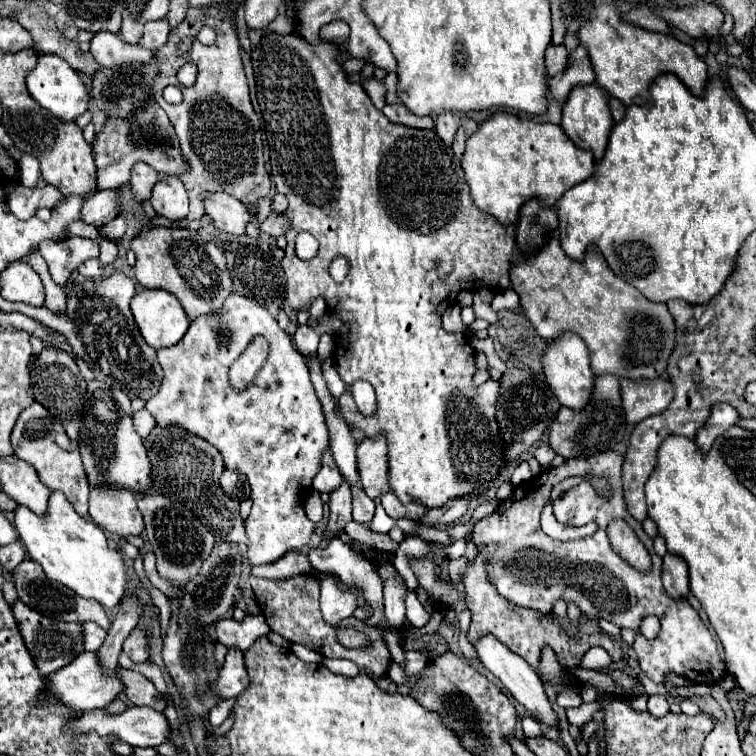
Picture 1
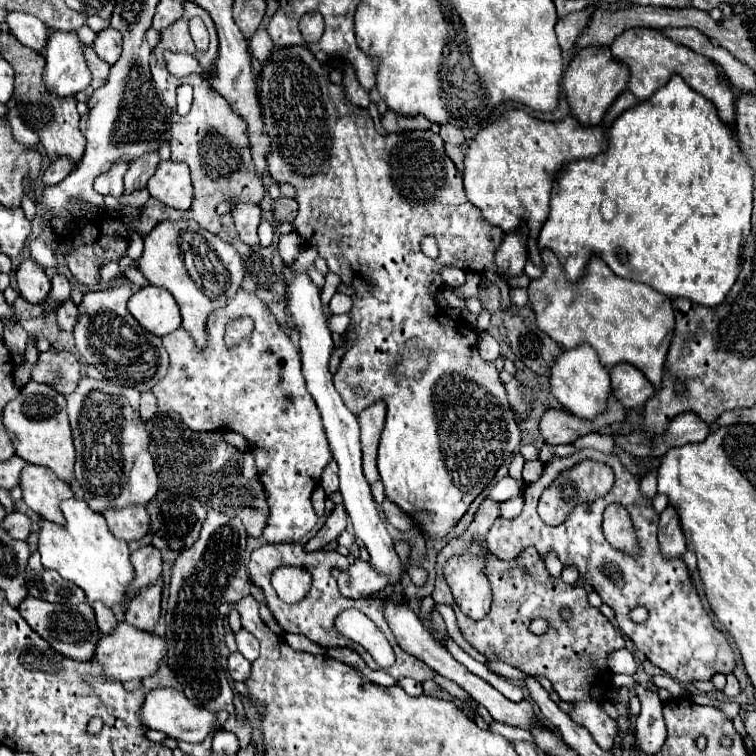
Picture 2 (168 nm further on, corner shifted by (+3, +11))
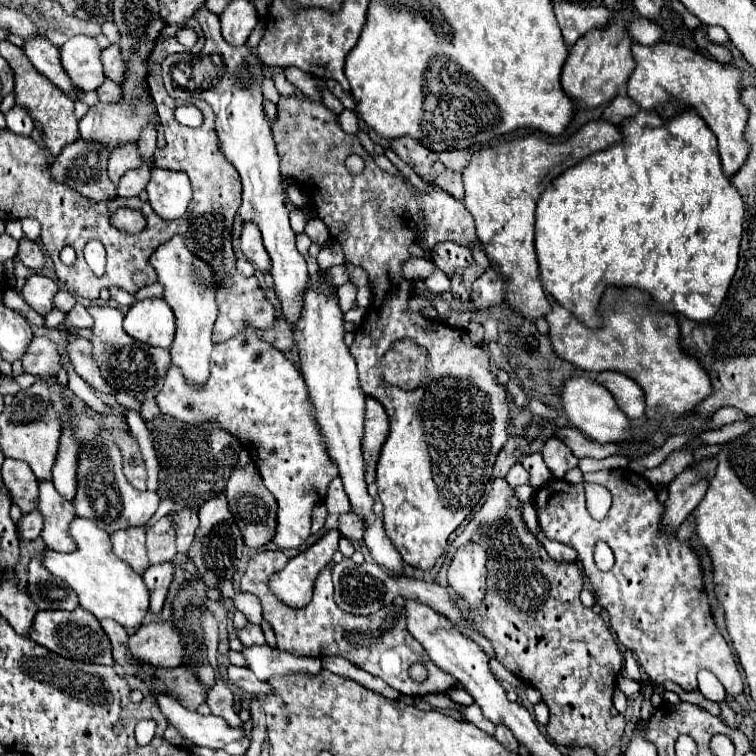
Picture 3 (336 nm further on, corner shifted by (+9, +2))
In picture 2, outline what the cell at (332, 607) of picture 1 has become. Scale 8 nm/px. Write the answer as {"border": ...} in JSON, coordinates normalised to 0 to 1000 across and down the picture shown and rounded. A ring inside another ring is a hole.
{"border":[[[467,739],[464,747],[448,761],[448,782],[462,792],[480,792],[488,787],[507,784],[515,774],[507,758],[499,758],[488,742]]]}

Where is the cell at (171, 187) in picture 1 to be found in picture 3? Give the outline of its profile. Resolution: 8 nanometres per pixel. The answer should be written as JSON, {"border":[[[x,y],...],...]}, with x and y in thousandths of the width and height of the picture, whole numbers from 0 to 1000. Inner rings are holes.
{"border":[[[202,222],[194,243],[197,270],[218,291],[234,291],[247,280],[253,267],[253,241],[245,228]]]}

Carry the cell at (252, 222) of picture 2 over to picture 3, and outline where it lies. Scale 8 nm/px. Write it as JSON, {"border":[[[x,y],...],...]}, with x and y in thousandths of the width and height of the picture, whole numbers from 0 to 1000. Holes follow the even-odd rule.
{"border":[[[335,294],[321,296],[316,328],[332,349],[337,349],[348,360],[356,360],[356,339],[351,336],[351,328],[345,320],[345,307],[340,304],[340,299],[335,299]]]}

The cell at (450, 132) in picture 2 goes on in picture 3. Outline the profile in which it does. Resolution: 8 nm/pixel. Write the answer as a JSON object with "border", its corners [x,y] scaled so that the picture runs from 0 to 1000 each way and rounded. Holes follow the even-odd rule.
{"border":[[[589,198],[581,204],[581,212],[597,225],[612,225],[620,214],[620,201],[618,198]]]}

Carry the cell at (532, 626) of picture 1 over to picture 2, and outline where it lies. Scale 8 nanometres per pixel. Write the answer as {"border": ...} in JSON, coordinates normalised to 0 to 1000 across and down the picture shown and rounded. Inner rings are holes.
{"border":[[[639,660],[618,702],[597,713],[581,729],[578,750],[575,750],[578,769],[570,790],[575,795],[583,795],[599,803],[604,813],[604,827],[612,843],[644,872],[668,874],[694,890],[724,896],[731,903],[731,911],[737,914],[742,927],[750,927],[758,933],[758,940],[753,943],[753,948],[761,956],[771,959],[784,972],[787,983],[795,991],[808,991],[819,964],[816,964],[816,956],[798,940],[798,922],[808,911],[808,893],[811,893],[803,880],[803,869],[806,864],[824,858],[827,848],[824,848],[824,840],[808,827],[808,821],[790,803],[779,800],[776,782],[771,779],[769,769],[763,769],[761,774],[753,774],[753,771],[745,771],[742,763],[729,763],[724,758],[721,742],[713,737],[713,729],[708,724],[697,724],[692,726],[692,731],[687,731],[681,742],[660,742],[655,737],[647,739],[644,761],[652,779],[652,800],[644,816],[628,821],[615,811],[610,811],[610,806],[599,798],[597,782],[586,763],[586,747],[604,729],[612,729],[623,716],[644,705],[652,689],[663,681],[660,668],[663,668],[660,663]],[[745,806],[755,808],[755,816],[750,821],[742,816]],[[710,816],[718,816],[726,824],[718,840],[708,840],[700,835],[702,821]]]}

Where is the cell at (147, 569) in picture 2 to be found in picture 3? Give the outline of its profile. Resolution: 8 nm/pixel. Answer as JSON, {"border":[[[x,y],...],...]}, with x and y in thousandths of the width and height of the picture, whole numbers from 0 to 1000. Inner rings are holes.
{"border":[[[216,683],[202,698],[194,701],[194,735],[197,746],[213,746],[229,741],[234,733],[231,728],[231,706],[229,693],[221,683]]]}

